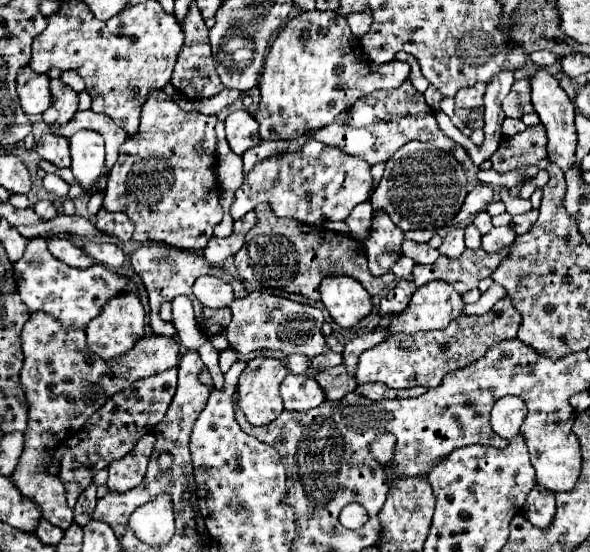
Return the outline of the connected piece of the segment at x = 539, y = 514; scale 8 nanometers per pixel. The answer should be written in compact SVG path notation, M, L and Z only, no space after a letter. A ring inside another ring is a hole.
M534 486L532 492L528 494L522 514L536 526L544 528L550 526L556 513L555 493L546 490L544 486Z

